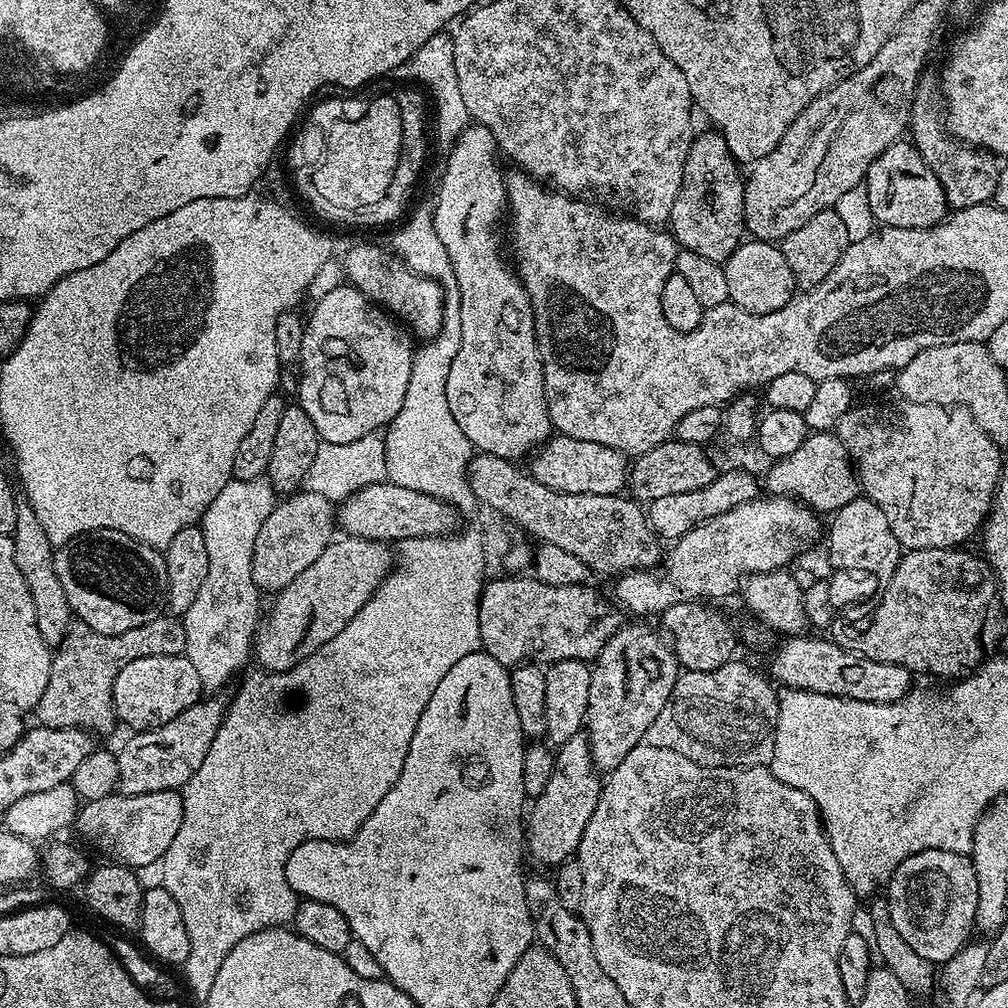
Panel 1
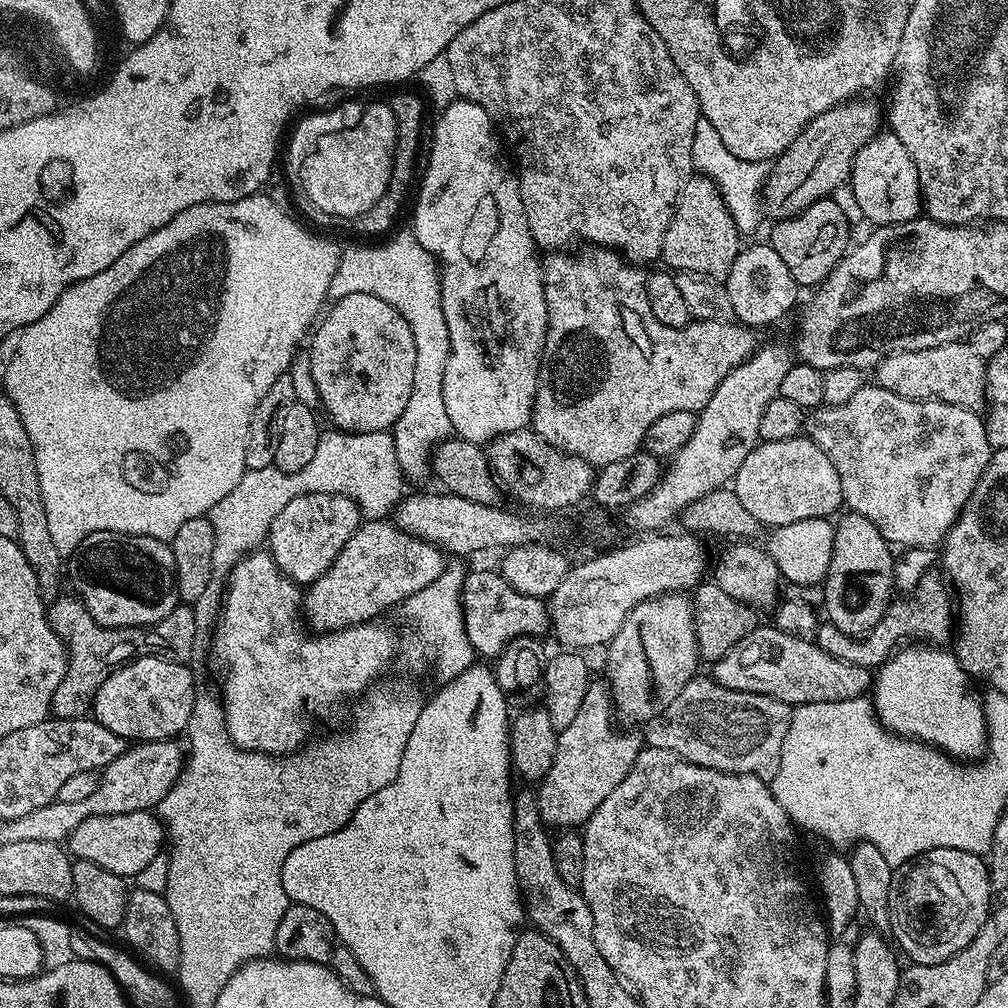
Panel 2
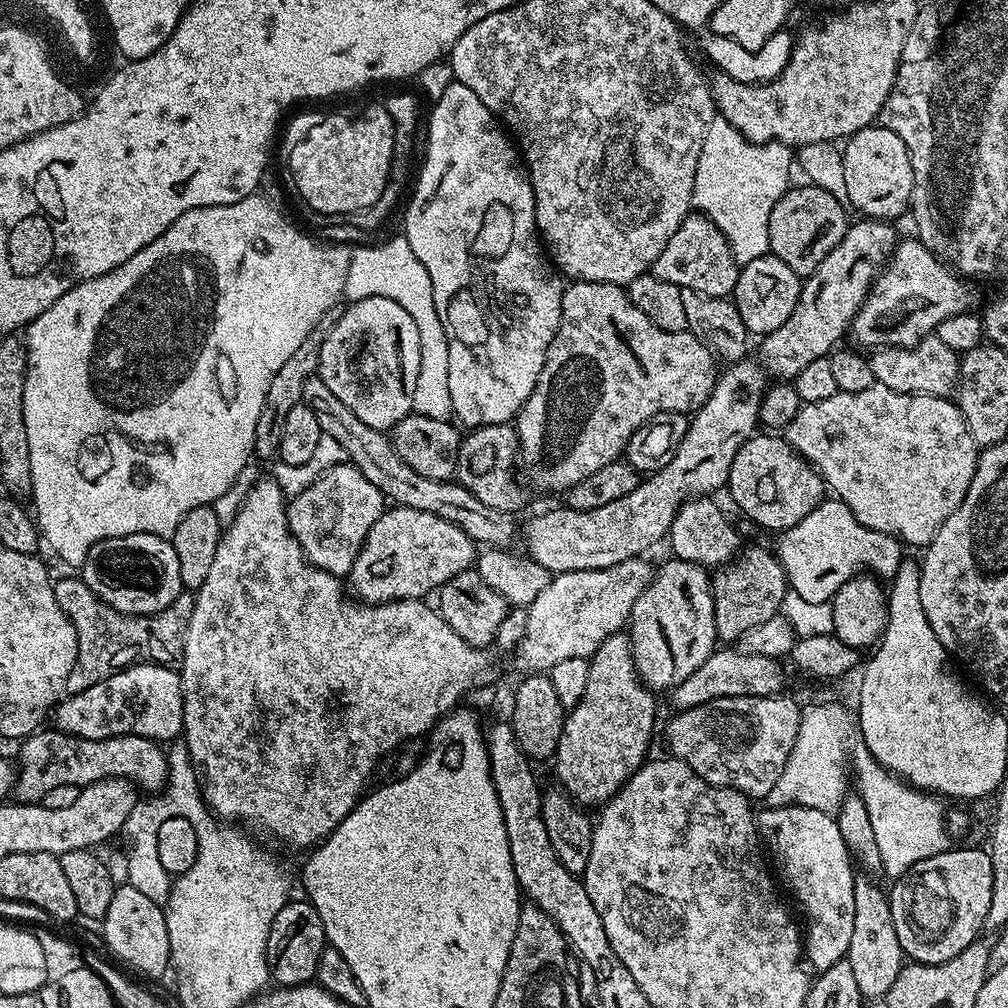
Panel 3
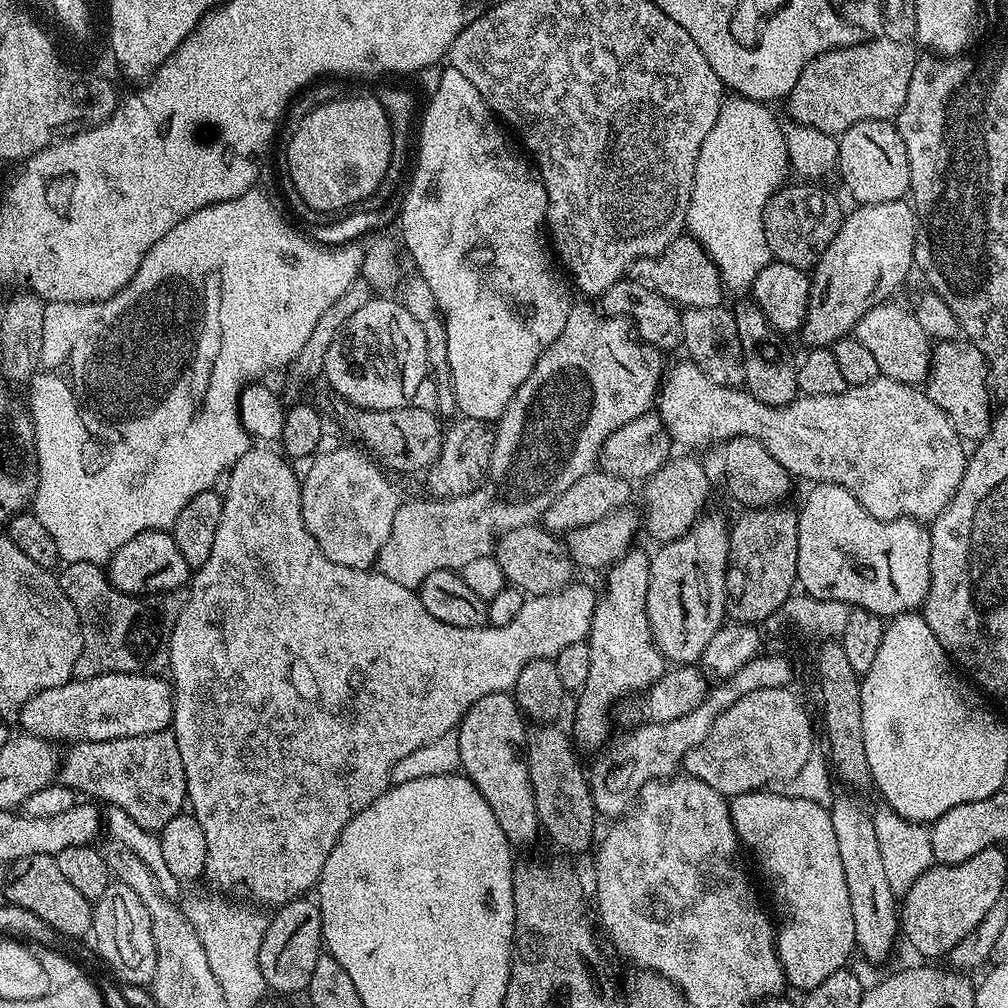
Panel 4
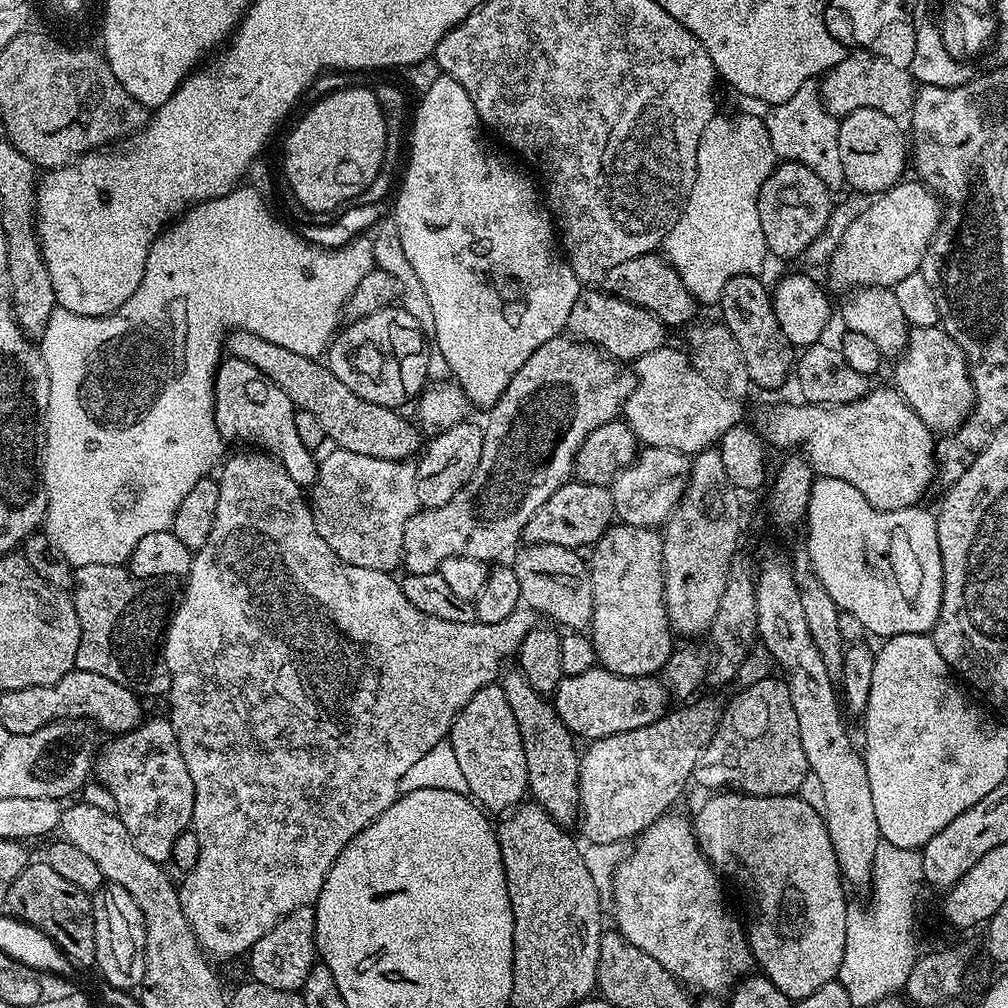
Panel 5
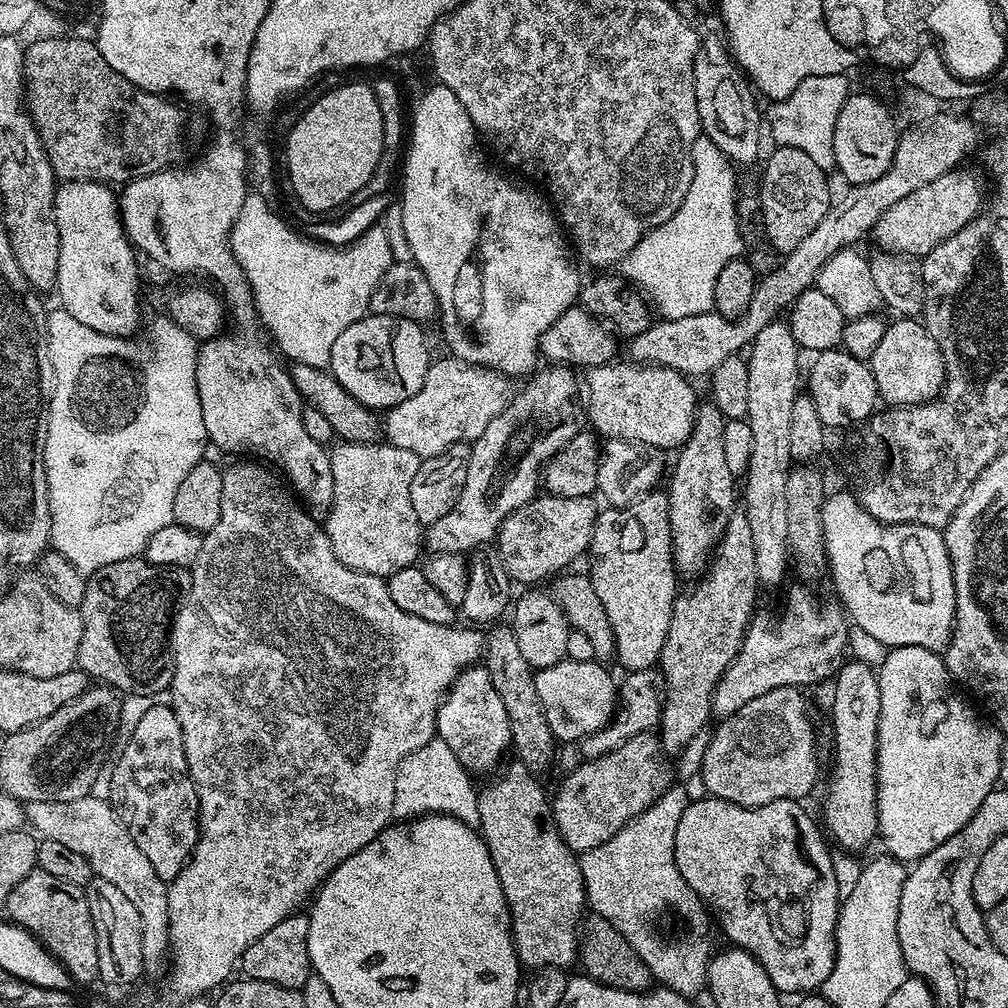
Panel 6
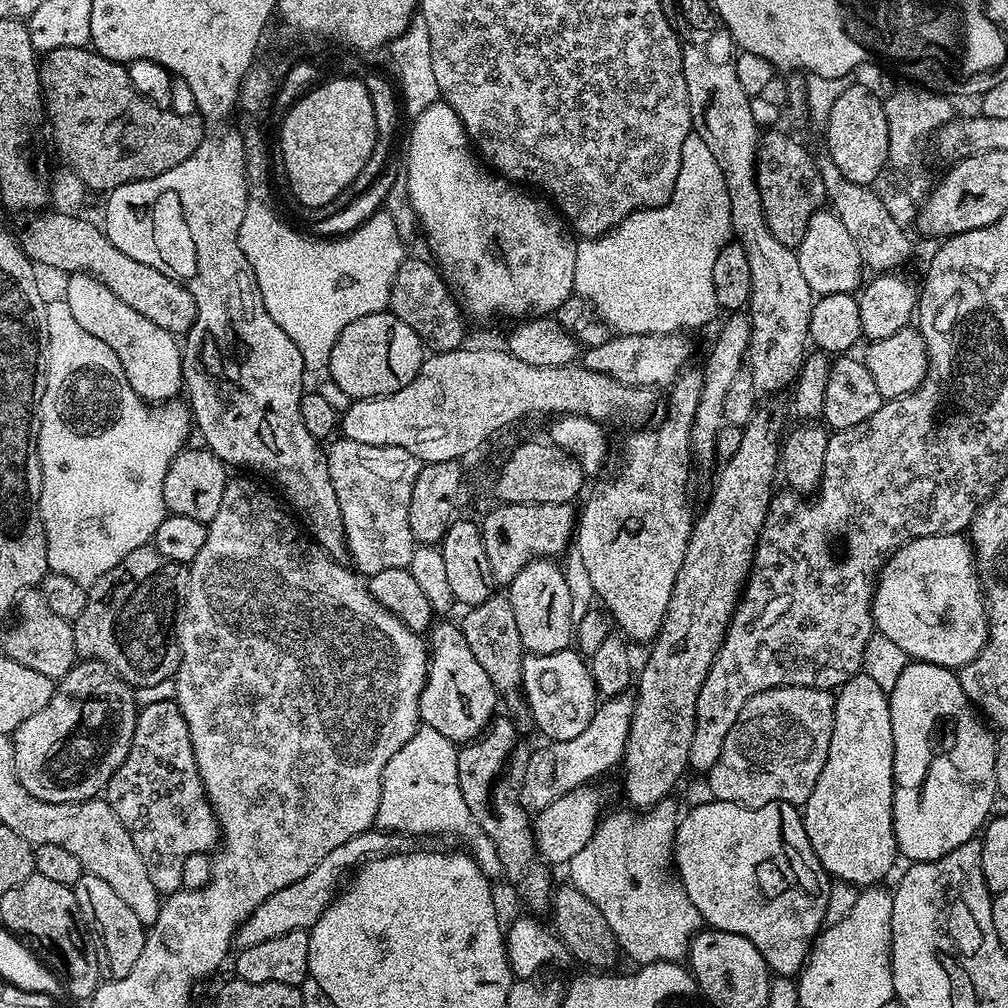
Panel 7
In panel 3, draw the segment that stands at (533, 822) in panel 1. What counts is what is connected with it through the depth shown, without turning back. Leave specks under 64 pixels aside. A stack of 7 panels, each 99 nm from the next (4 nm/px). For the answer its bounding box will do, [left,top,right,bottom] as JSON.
[554,635,656,806]

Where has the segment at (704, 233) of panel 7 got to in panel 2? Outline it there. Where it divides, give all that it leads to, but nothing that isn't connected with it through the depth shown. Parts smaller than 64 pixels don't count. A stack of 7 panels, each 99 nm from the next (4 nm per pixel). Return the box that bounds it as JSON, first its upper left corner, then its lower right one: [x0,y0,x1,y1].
[692,118,770,234]

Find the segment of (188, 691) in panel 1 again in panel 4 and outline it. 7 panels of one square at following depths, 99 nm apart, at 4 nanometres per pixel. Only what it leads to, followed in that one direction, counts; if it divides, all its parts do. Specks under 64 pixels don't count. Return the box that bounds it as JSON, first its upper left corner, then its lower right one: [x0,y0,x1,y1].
[18,672,173,742]

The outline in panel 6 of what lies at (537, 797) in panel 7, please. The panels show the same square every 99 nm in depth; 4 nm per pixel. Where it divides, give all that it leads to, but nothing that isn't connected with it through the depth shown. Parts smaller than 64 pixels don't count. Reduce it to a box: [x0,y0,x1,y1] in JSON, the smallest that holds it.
[558,668,662,770]

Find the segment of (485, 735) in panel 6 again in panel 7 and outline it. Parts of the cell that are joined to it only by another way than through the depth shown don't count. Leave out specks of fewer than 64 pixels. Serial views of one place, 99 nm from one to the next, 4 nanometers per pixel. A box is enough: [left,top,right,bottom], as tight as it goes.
[420,623,498,746]

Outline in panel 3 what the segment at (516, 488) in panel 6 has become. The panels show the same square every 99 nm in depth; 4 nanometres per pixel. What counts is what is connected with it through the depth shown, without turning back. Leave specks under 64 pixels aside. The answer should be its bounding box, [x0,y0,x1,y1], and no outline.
[346,280,718,604]

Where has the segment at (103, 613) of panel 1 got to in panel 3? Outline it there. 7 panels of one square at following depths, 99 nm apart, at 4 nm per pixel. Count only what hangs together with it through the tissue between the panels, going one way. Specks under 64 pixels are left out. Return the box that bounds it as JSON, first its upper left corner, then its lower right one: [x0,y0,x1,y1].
[78,534,185,616]

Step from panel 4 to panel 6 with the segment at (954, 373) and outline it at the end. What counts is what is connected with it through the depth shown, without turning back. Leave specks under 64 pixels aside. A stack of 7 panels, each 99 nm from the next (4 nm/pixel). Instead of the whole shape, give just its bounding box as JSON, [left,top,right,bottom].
[870,318,944,406]

